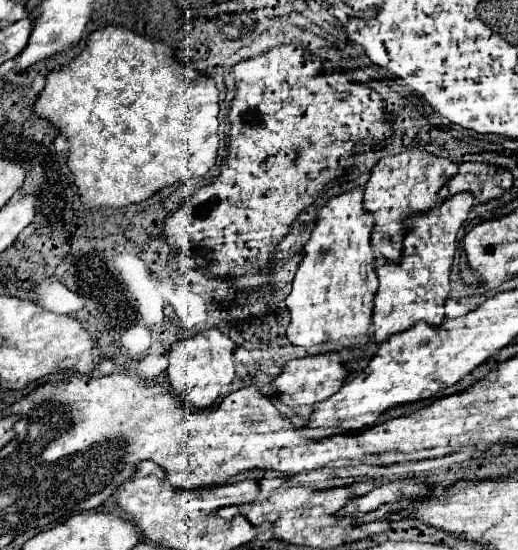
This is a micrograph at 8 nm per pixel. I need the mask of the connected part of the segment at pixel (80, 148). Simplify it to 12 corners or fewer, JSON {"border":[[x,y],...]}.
{"border":[[128,28],[88,36],[34,114],[84,208],[206,176],[214,80]]}

